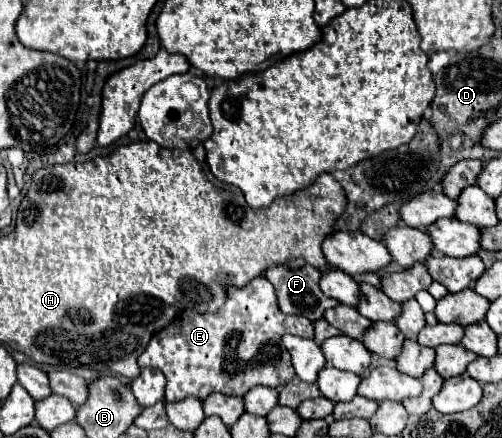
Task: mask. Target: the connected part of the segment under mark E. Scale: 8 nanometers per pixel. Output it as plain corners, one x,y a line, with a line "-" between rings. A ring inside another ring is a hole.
258,276
244,288
228,286
224,308
212,314
184,310
176,320
152,336
148,348
138,356
140,368
158,368
166,376
166,400
178,402
186,396
204,400
212,392
244,396
254,386
280,388
294,378
290,354
282,346
282,336
314,336
314,326
304,316
280,312
272,284

